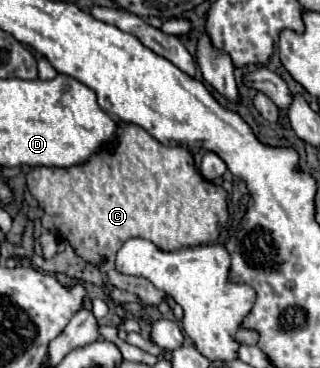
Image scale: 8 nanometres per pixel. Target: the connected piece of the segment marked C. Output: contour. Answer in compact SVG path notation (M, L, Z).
M138 125L118 127L118 147L114 153L104 149L94 157L90 157L86 165L74 165L68 169L34 167L28 173L26 183L28 183L28 191L34 195L34 199L40 203L44 211L42 225L48 231L60 233L80 259L98 267L108 277L110 285L138 295L146 305L160 305L166 293L156 289L150 281L142 281L132 275L124 275L116 271L114 257L118 249L132 237L148 239L160 251L176 251L184 247L214 243L228 221L228 203L226 203L228 193L222 187L210 181L204 181L198 175L194 157L188 153L188 149L162 145Z

